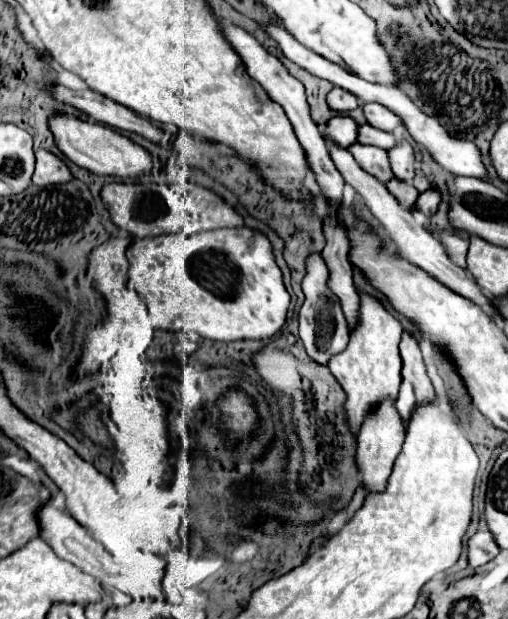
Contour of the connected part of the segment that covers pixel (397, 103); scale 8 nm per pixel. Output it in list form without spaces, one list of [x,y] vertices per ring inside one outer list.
[[[277,22],[263,26],[263,30],[265,30],[273,40],[277,40],[277,44],[279,44],[281,50],[283,50],[283,54],[285,54],[289,60],[293,60],[295,64],[299,64],[299,66],[305,68],[307,72],[311,72],[311,74],[315,74],[315,76],[319,76],[319,78],[323,78],[323,80],[329,80],[329,82],[333,82],[335,86],[339,86],[339,88],[343,88],[343,90],[349,90],[351,94],[357,96],[359,102],[377,102],[377,104],[383,104],[385,108],[389,108],[389,110],[393,110],[397,116],[401,116],[405,128],[407,128],[409,134],[415,138],[415,142],[421,144],[443,168],[447,168],[449,172],[459,174],[459,176],[475,176],[475,178],[479,178],[479,180],[485,180],[485,166],[483,166],[483,162],[481,162],[479,148],[477,148],[473,142],[465,140],[465,138],[451,136],[451,134],[447,132],[447,128],[443,128],[437,118],[423,114],[423,112],[409,100],[409,96],[403,94],[399,88],[395,88],[395,86],[381,86],[381,84],[371,84],[371,82],[367,82],[367,80],[363,80],[363,78],[351,74],[349,70],[341,68],[339,64],[333,64],[333,62],[325,60],[323,56],[319,56],[319,54],[315,54],[313,50],[305,48],[303,44],[299,44],[285,28],[283,28],[281,24],[277,24]]]

